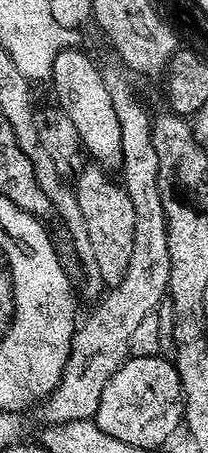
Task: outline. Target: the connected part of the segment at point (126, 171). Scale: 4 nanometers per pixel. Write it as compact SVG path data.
M114 67L101 68L102 76L104 77L104 86L108 89L108 97L112 97L112 106L116 109L116 118L120 123L120 149L122 150L122 166L120 168L120 177L132 201L132 209L136 213L136 233L132 237L132 257L128 260L128 269L124 272L124 281L120 281L120 285L109 288L105 292L106 296L98 303L98 308L87 317L86 320L77 324L74 336L70 342L70 352L68 353L68 361L64 365L64 373L60 377L60 381L56 385L56 389L48 398L43 399L40 406L37 408L38 415L43 419L43 424L53 425L62 424L72 421L80 421L81 419L93 420L96 409L100 405L100 393L104 393L104 385L108 385L108 377L112 377L112 373L116 373L116 369L120 369L120 365L124 365L126 360L131 358L130 342L132 341L132 333L136 330L136 325L140 325L140 321L144 321L144 317L155 314L159 309L158 306L163 306L164 300L168 295L170 285L170 258L168 257L168 235L166 233L166 218L164 217L164 205L162 204L163 193L158 187L158 162L156 161L156 145L152 145L152 133L154 132L154 124L152 122L151 112L146 112L145 107L134 96L134 91L130 88L130 83L117 71Z

